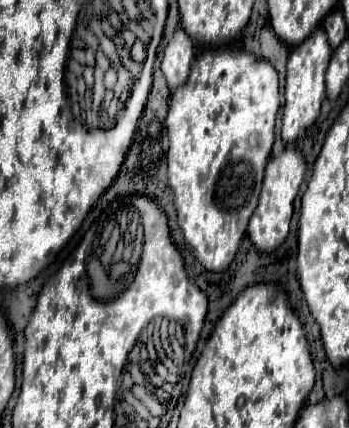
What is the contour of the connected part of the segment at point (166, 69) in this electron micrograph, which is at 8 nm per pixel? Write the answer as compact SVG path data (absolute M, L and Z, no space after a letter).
M177 29L165 47L165 57L161 61L161 71L167 77L171 89L183 85L189 75L189 65L195 57L195 45L183 29Z

